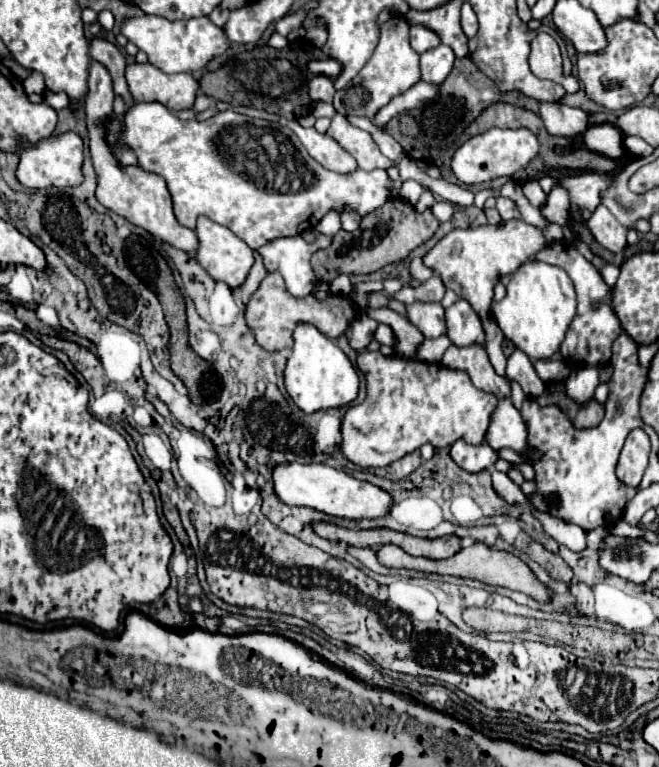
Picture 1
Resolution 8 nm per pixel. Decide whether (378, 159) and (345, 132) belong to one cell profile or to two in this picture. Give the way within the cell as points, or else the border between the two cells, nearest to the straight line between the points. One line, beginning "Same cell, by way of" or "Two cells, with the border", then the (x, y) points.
Same cell, by way of (361, 144)

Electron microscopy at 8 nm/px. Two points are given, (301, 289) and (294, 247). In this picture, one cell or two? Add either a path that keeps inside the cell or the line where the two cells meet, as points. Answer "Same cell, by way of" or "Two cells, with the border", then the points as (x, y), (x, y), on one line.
Same cell, by way of (292, 268)

